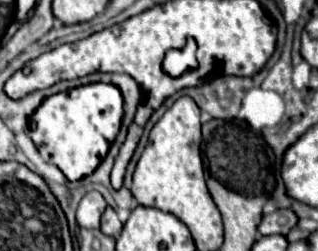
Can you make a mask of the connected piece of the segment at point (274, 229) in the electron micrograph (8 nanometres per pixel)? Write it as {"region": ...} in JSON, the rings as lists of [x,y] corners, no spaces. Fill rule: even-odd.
{"region":[[[266,204],[261,222],[258,226],[260,235],[288,235],[288,231],[296,225],[298,217],[292,209],[277,209],[273,204]]]}

